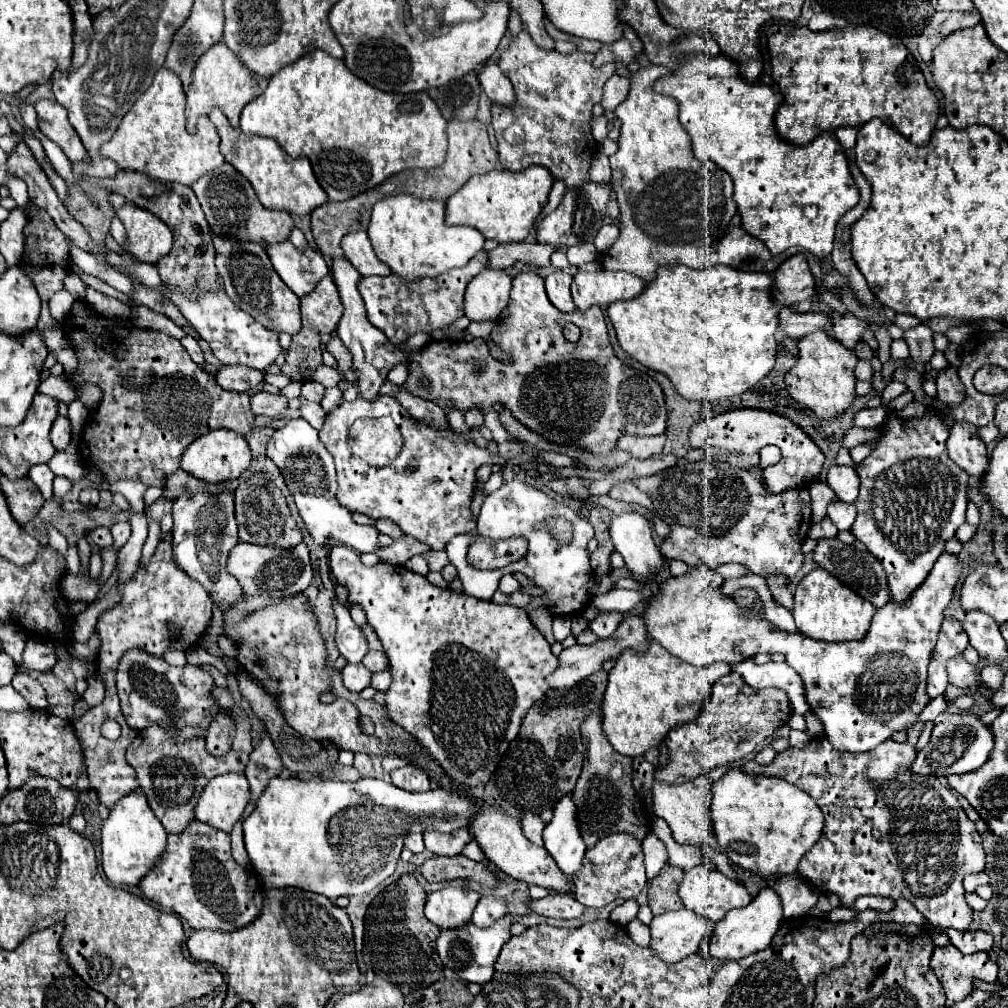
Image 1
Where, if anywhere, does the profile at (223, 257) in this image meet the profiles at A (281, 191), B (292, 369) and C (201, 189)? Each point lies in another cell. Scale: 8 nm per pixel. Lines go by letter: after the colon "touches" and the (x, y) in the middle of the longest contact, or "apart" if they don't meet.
A: apart
B: touches (300, 318)
C: touches (237, 239)

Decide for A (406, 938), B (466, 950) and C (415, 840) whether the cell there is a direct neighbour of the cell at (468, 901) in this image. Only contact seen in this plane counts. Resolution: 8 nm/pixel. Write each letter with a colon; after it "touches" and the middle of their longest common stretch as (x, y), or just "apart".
A: touches (427, 917)
B: touches (456, 926)
C: apart

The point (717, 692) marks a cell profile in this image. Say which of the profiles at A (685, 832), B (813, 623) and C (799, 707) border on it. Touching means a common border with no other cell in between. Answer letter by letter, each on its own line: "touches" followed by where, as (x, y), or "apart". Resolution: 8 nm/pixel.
A: touches (677, 782)
B: apart
C: touches (764, 688)

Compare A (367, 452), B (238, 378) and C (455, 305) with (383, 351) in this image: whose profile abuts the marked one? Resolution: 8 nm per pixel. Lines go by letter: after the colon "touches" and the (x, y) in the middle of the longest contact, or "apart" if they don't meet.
A: touches (368, 398)
B: apart
C: touches (369, 320)

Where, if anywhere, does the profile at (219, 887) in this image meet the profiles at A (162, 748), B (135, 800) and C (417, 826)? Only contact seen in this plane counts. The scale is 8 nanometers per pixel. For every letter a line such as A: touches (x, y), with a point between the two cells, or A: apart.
A: touches (183, 829)
B: touches (155, 861)
C: touches (258, 878)

